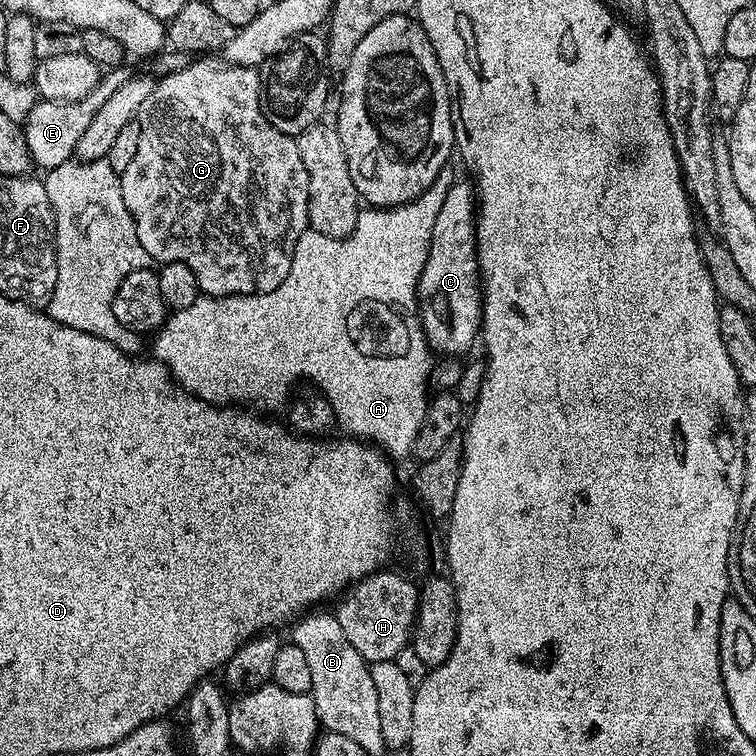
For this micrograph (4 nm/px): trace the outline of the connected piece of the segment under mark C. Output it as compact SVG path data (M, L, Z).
M464 178L457 179L456 183L450 186L450 190L446 194L446 199L442 202L442 210L438 214L438 219L434 221L434 234L430 234L430 250L426 254L426 266L422 266L422 274L416 287L416 298L420 301L420 321L424 327L428 345L431 346L433 353L439 354L444 358L460 358L463 357L463 352L470 351L472 343L475 340L477 343L478 337L481 335L482 325L484 323L484 293L480 279L480 263L476 257L476 214L478 211L478 201L473 185L467 179L465 180Z

